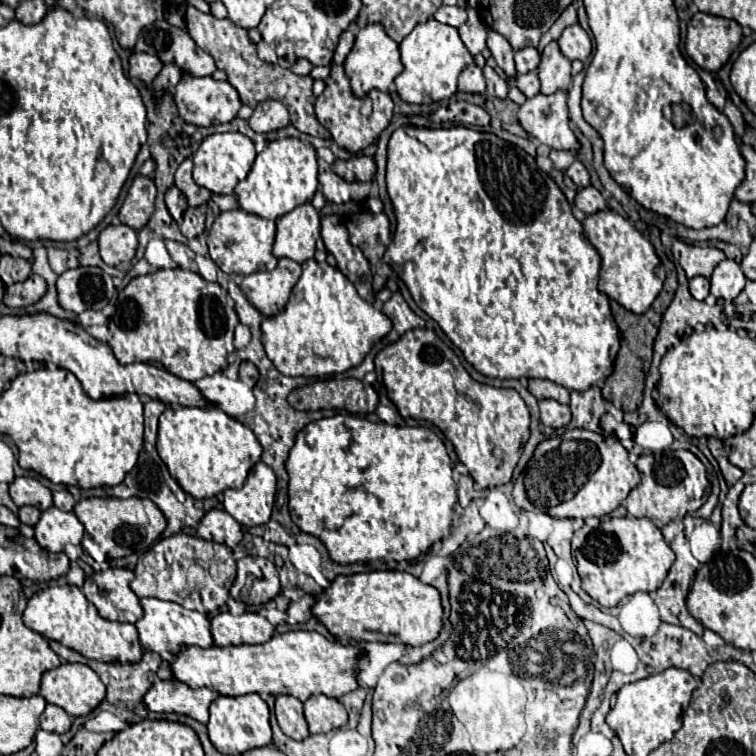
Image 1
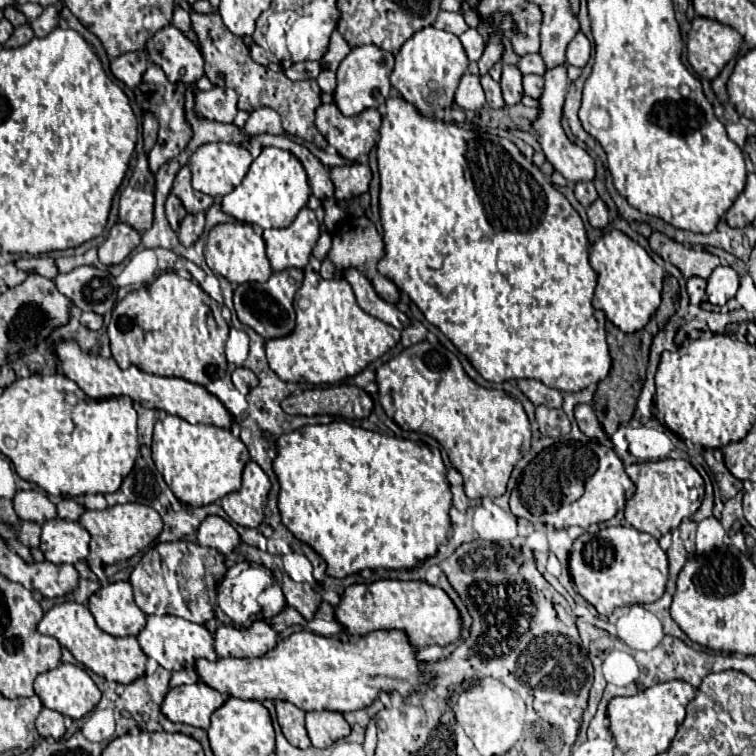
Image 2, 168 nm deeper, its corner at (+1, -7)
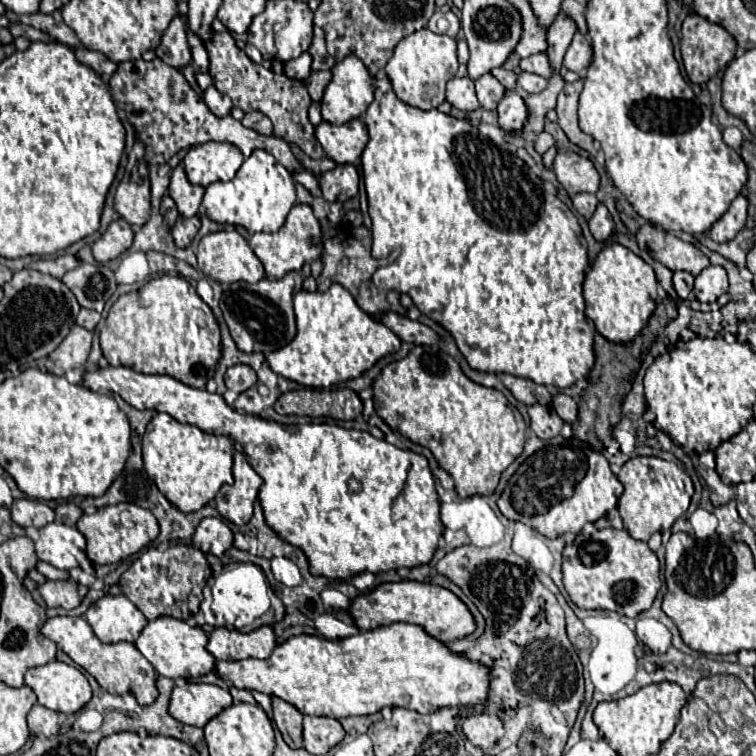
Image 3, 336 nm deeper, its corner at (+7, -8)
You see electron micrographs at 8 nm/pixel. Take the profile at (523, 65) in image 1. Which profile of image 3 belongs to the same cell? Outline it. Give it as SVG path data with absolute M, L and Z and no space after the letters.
M537 53L537 55L531 55L527 59L521 59L521 69L529 71L529 73L537 73L545 79L549 79L555 73L555 69L551 69L551 61L545 53Z

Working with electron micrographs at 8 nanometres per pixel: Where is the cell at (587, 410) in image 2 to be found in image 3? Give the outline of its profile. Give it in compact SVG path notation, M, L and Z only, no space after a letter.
M557 393L553 397L553 409L565 423L573 423L577 419L577 403L565 393Z

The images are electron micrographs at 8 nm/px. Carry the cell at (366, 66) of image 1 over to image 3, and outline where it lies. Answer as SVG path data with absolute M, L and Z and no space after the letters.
M349 55L333 67L333 79L325 87L325 93L321 99L321 117L327 123L343 125L351 119L359 119L367 111L371 101L373 101L373 75L357 57Z

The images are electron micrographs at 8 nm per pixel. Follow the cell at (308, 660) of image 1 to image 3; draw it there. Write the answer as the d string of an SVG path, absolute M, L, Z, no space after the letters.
M391 623L373 631L361 631L353 637L329 641L317 635L297 635L277 645L269 659L241 659L241 661L217 661L219 675L239 689L253 689L267 695L277 695L295 705L303 715L325 717L351 717L373 715L383 707L403 707L417 713L433 713L441 707L467 707L481 705L489 697L491 669L487 665L453 653L447 643L431 637L423 627L413 623Z

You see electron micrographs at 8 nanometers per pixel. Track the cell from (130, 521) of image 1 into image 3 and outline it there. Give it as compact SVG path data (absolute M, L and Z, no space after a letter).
M133 503L107 505L107 507L97 509L93 515L83 515L77 521L77 529L87 539L87 557L98 565L118 564L121 559L147 547L159 535L159 523L153 517L153 513L139 507L139 505L133 505Z

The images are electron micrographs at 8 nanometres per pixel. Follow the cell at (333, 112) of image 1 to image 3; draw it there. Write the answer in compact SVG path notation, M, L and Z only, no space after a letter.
M353 119L343 125L331 125L323 121L315 127L315 137L321 143L325 155L337 165L359 165L361 153L369 141L367 127L361 119Z

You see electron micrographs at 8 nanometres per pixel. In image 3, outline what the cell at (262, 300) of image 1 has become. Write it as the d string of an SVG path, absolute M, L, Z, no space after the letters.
M297 271L287 273L283 279L261 279L253 285L239 281L231 283L221 299L221 311L231 337L239 351L243 353L271 353L289 345L295 337L295 315L293 315L293 295L301 289L301 275Z

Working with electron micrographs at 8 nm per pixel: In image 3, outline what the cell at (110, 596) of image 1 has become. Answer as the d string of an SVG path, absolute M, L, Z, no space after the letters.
M105 595L85 613L91 629L103 643L133 643L147 625L145 615L125 595Z

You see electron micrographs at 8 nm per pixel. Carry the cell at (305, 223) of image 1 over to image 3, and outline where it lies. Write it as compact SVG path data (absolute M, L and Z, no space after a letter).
M293 205L293 209L287 215L285 225L275 233L255 233L249 239L249 247L253 253L261 259L265 267L267 279L279 279L287 275L289 271L299 271L305 263L311 263L321 257L323 245L321 245L321 225L317 217L313 215L313 209L309 205Z

